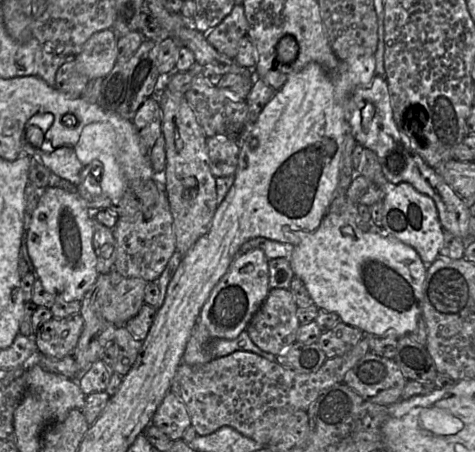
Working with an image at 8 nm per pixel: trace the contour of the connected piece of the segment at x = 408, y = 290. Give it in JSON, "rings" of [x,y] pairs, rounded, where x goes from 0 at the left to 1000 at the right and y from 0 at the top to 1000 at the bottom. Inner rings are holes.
{"rings":[[[752,383],[728,425],[728,449],[720,458],[718,467],[714,471],[691,467],[669,507],[657,515],[642,518],[642,522],[632,531],[632,538],[615,549],[608,575],[619,608],[638,622],[659,670],[672,681],[672,686],[709,695],[716,710],[758,728],[771,739],[771,743],[832,743],[842,748],[869,735],[878,723],[880,704],[888,699],[891,628],[897,615],[899,593],[884,564],[869,546],[840,533],[825,520],[808,524],[796,515],[779,511],[766,513],[754,504],[749,498],[749,480],[754,476],[752,456],[756,451],[756,438],[768,427],[781,407],[783,403],[773,394]]]}

